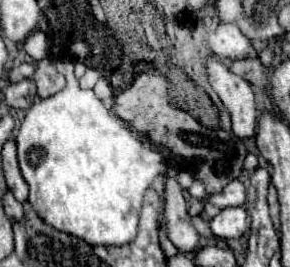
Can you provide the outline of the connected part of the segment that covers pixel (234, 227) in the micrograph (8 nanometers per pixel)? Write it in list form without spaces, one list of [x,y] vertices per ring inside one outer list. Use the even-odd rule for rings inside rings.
[[[227,207],[211,221],[211,231],[219,239],[239,239],[247,231],[245,207]]]

